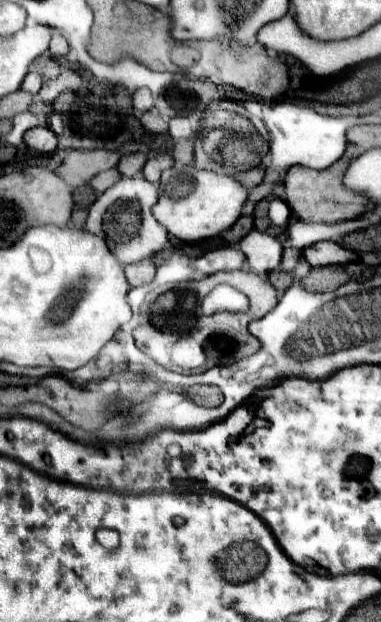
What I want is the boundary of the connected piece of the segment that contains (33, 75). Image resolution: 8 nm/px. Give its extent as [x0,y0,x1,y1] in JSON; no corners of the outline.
[22,70,42,94]

